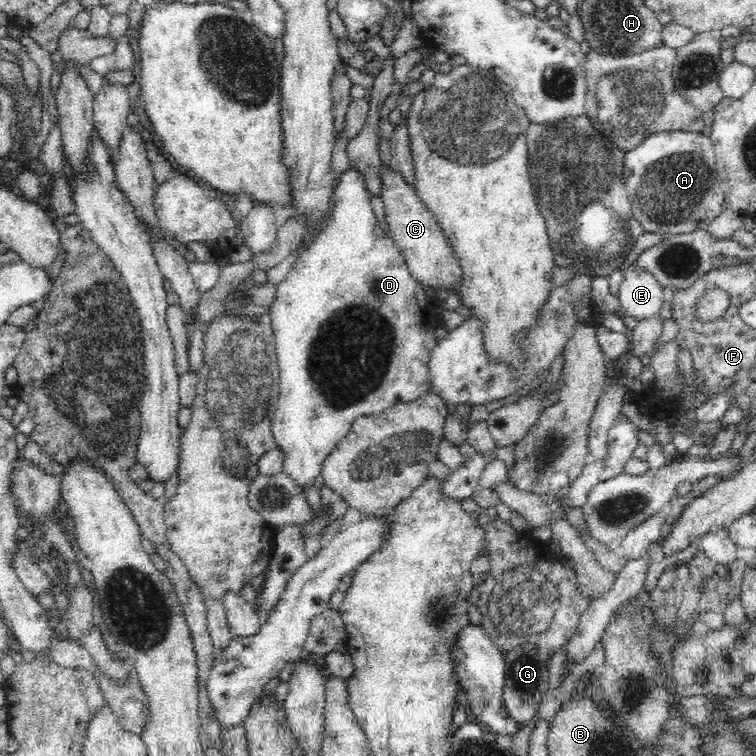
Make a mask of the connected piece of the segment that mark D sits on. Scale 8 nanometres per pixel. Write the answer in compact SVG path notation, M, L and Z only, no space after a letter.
M346 170L340 176L326 226L277 284L276 298L268 308L268 320L276 338L280 387L272 416L272 435L274 444L282 449L282 473L294 478L302 492L314 484L325 458L356 418L380 414L398 402L410 402L432 392L427 362L438 342L432 332L439 325L439 318L430 312L424 285L410 274L396 243L380 227L369 194L364 177L357 170Z

